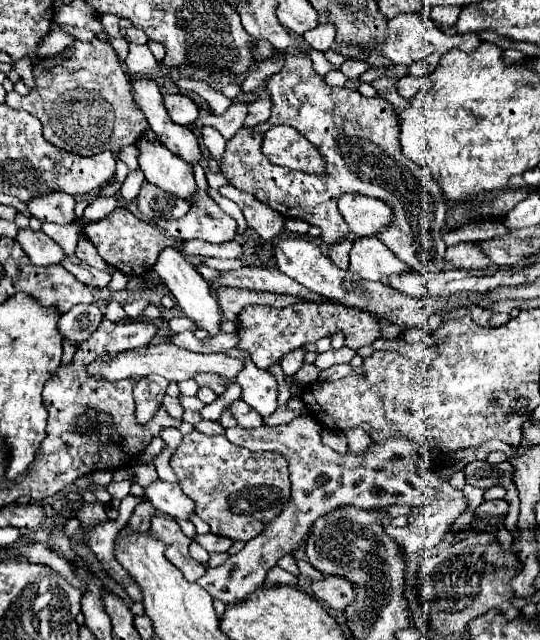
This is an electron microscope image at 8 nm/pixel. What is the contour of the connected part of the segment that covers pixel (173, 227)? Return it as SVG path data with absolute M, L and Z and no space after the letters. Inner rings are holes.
M198 191L198 195L190 211L180 219L158 219L156 224L164 229L166 235L174 239L204 239L210 243L232 241L238 229L238 223L226 215L218 203L206 195L206 191Z

